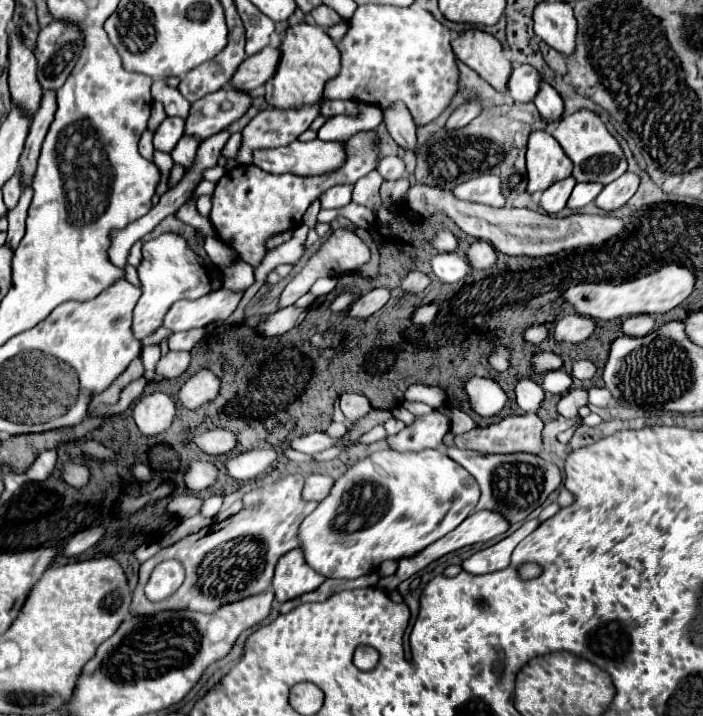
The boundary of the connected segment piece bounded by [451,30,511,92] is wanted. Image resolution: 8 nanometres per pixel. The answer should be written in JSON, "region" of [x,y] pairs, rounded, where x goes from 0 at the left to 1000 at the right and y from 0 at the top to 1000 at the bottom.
{"region":[[[661,42],[642,59],[642,64],[653,87],[676,98],[704,126],[721,128],[727,87],[716,78],[716,64],[704,50],[687,42]]]}

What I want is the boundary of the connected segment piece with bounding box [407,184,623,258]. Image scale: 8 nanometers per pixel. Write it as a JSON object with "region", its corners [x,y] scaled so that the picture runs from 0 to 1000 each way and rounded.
{"region":[[[590,257],[579,268],[579,288],[585,296],[599,299],[602,304],[613,304],[624,293],[636,299],[661,327],[696,338],[707,352],[721,358],[781,358],[798,349],[849,344],[878,330],[886,321],[886,307],[875,302],[841,302],[841,299],[818,299],[807,304],[772,302],[747,291],[693,291],[670,282],[656,282],[639,265],[613,263],[605,257]]]}

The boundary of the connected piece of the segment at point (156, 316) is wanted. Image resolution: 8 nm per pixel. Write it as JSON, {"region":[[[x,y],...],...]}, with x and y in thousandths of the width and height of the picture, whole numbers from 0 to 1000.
{"region":[[[249,324],[229,327],[226,332],[203,341],[203,363],[195,380],[201,394],[201,416],[189,433],[186,455],[195,475],[203,475],[223,464],[232,455],[232,441],[238,439],[238,430],[243,430],[243,425],[249,425],[252,419],[277,419],[314,402],[312,374],[300,366],[289,366],[289,360],[272,349],[269,338]]]}

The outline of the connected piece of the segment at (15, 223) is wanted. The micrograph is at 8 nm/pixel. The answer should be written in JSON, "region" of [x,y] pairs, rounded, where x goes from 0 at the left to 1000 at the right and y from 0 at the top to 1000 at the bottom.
{"region":[[[44,257],[38,263],[33,263],[33,271],[27,277],[27,285],[13,293],[13,321],[10,321],[10,341],[16,346],[24,346],[27,335],[33,332],[33,324],[36,324],[36,304],[38,304],[38,293],[41,293],[41,285],[44,285],[44,277],[47,277],[47,263]]]}

